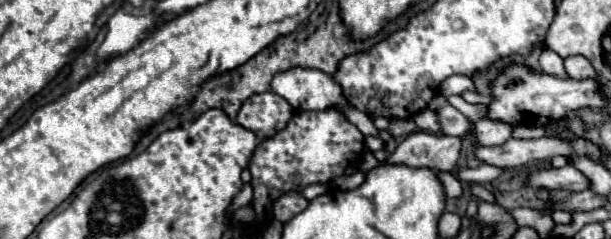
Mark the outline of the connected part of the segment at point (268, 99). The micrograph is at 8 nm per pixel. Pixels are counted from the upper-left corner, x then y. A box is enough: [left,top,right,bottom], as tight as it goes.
[237,91,293,139]

